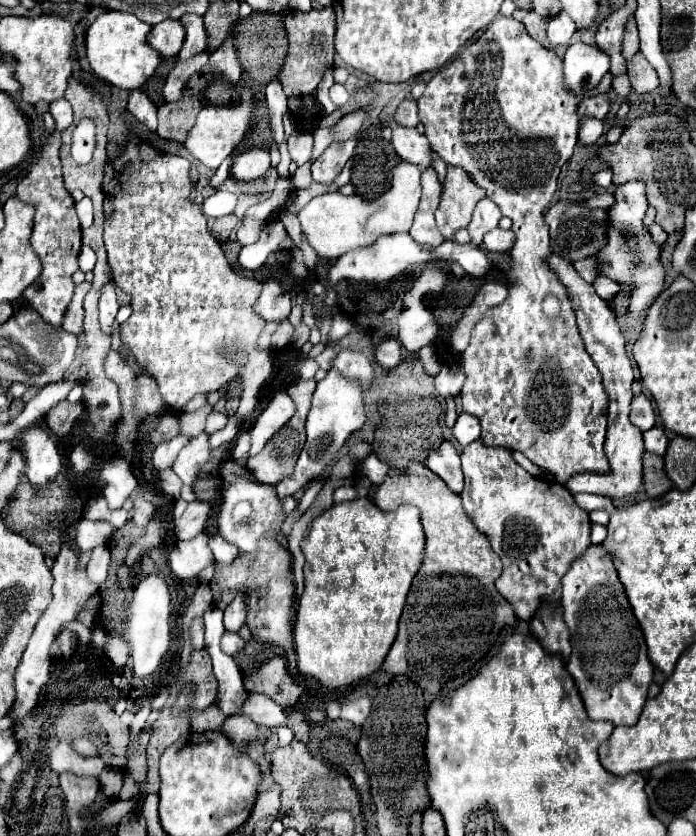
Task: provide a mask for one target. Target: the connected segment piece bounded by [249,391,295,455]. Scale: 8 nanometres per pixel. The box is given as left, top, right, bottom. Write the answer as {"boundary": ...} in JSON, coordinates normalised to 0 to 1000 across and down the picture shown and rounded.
{"boundary":[[[398,468],[386,487],[369,499],[369,506],[361,516],[361,544],[369,544],[386,523],[401,516],[424,496],[424,482],[409,468]]]}

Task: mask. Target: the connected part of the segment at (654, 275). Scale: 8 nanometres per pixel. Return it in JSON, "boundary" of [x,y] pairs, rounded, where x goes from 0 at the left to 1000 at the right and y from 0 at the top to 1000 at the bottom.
{"boundary":[[[904,217],[884,224],[884,248],[875,250],[875,293],[864,298],[855,310],[861,312],[861,329],[878,331],[895,341],[895,348],[907,348],[907,362],[901,370],[901,391],[907,396],[918,396],[927,382],[927,372],[941,360],[941,355],[955,346],[955,324],[947,312],[950,295],[944,295],[930,272],[924,269],[924,260],[930,252],[930,231],[924,217]]]}

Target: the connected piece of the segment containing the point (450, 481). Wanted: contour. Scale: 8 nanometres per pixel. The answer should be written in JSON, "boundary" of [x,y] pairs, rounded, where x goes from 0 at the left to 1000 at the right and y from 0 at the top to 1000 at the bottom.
{"boundary":[[[636,528],[628,539],[619,539],[614,551],[608,554],[614,561],[619,561],[625,568],[631,568],[654,590],[665,587],[665,563],[662,563],[662,551],[659,542],[651,535],[651,530]]]}

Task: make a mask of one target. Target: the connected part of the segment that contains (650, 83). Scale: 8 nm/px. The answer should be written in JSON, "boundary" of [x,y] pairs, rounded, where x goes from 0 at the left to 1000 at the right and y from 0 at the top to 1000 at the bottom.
{"boundary":[[[921,63],[909,66],[901,73],[901,87],[904,87],[904,94],[907,94],[909,109],[915,109],[918,114],[938,111],[944,106],[944,102],[947,102],[941,83],[935,83],[935,78],[930,75],[930,71]]]}

